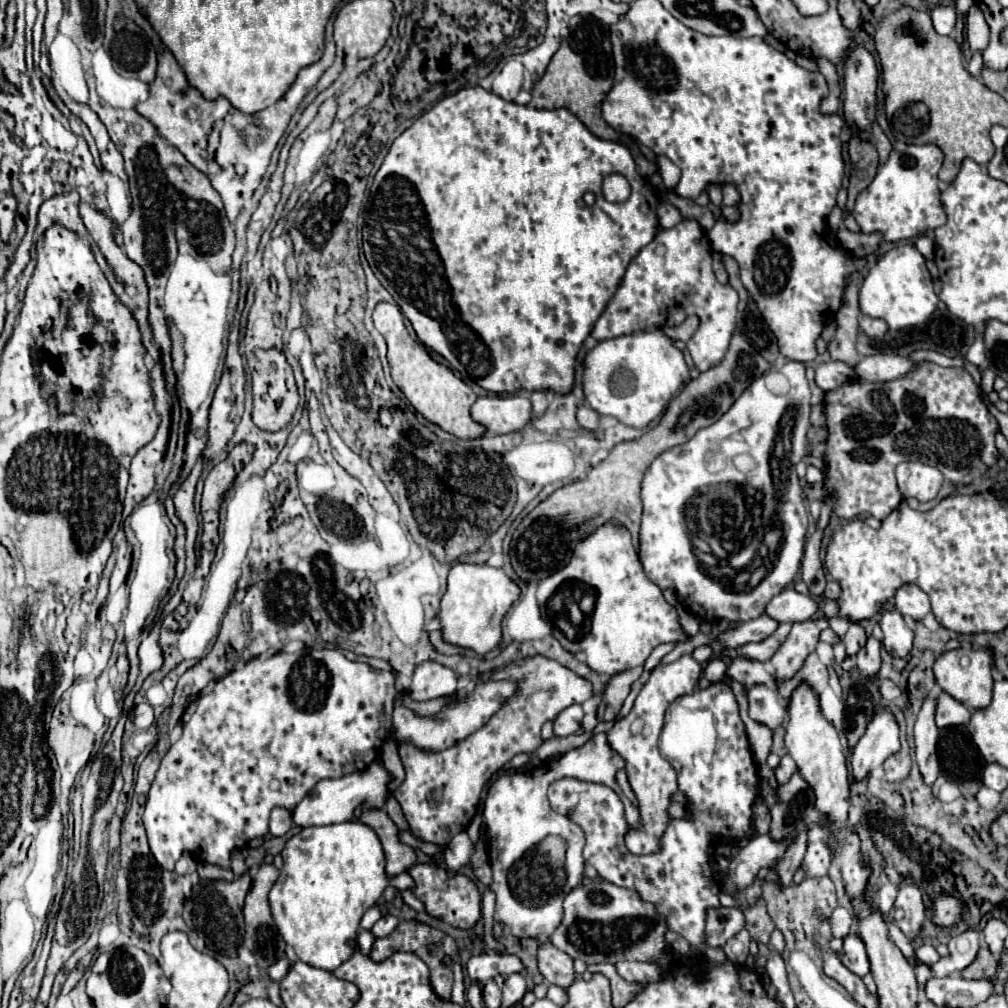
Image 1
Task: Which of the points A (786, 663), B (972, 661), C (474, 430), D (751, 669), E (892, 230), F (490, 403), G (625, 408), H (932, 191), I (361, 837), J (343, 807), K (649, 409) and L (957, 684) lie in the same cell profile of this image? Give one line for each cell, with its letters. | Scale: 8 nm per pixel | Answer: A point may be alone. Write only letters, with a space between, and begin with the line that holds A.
A
B L
C
D
E H
F
G K
I
J

